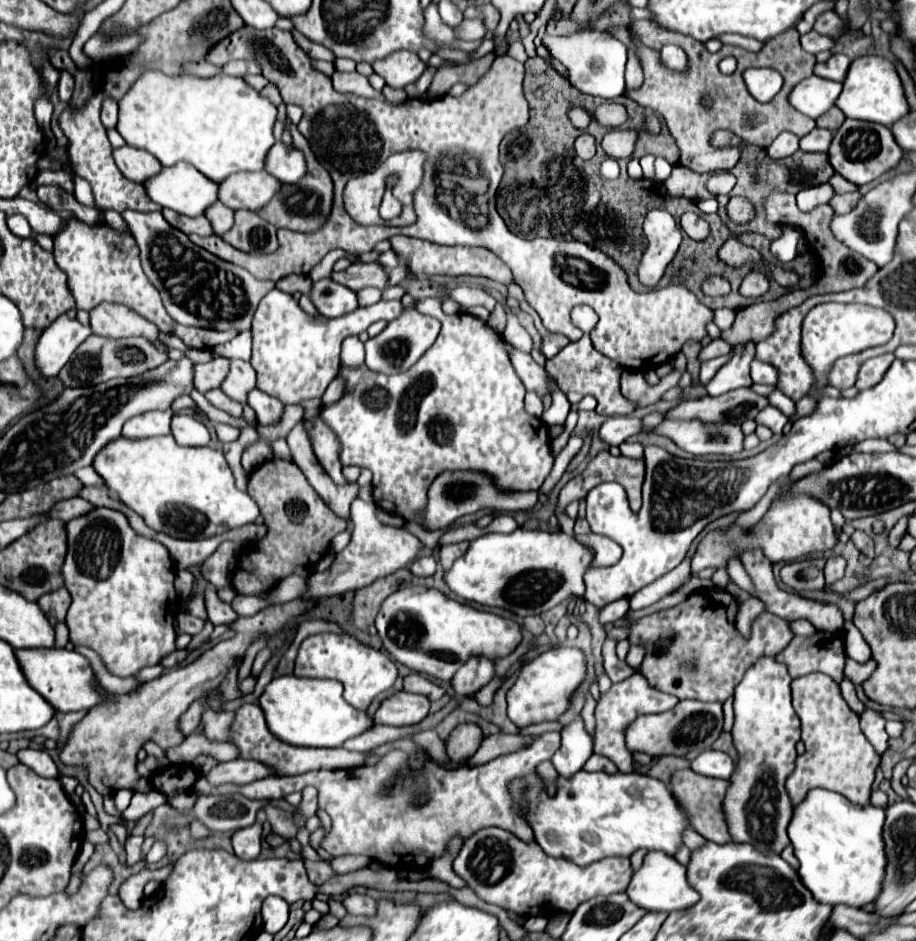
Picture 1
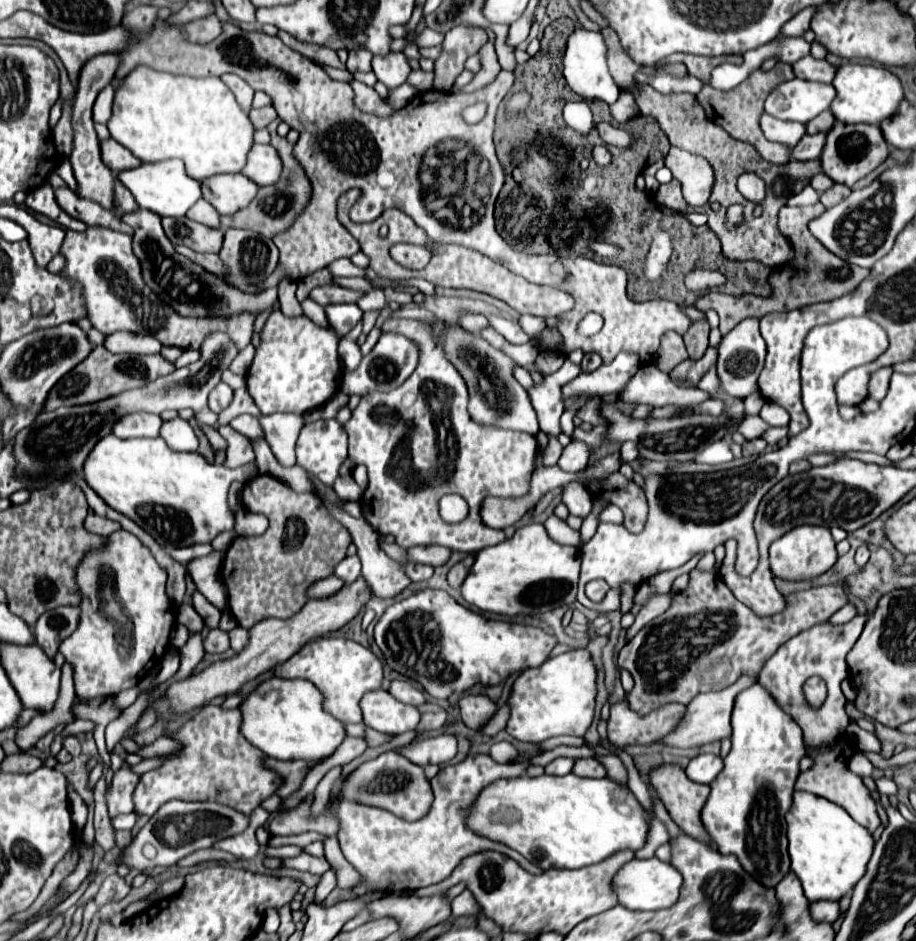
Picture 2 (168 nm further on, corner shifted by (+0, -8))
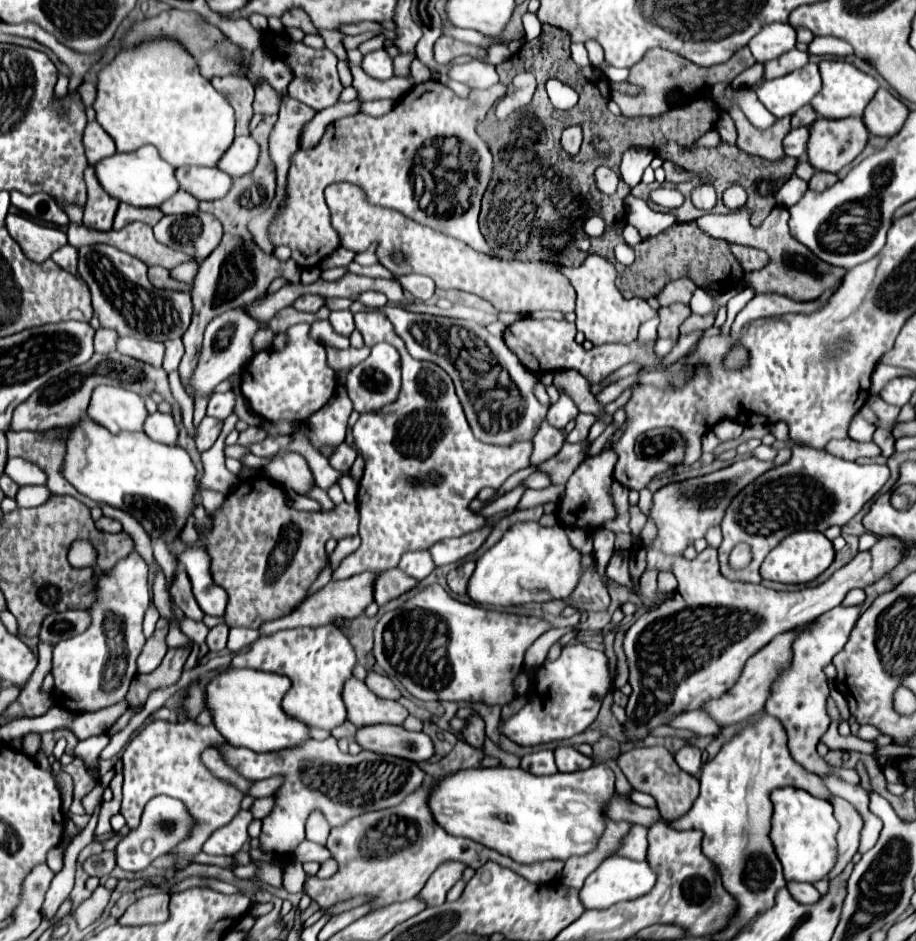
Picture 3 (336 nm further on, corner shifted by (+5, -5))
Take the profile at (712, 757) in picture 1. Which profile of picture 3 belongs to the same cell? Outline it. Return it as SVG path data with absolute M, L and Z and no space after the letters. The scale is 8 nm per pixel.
M682 747L676 755L674 755L676 763L690 775L694 777L700 777L700 771L702 771L702 751L698 747Z

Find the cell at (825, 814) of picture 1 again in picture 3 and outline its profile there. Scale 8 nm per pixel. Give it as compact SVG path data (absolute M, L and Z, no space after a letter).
M782 787L772 791L772 803L774 803L774 817L772 817L770 837L774 843L776 855L784 867L786 881L814 885L816 881L828 879L830 871L838 861L836 833L840 829L840 823L834 817L832 805L796 787Z

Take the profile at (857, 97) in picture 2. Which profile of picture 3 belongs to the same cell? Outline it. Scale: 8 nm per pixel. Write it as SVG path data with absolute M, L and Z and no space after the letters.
M822 61L820 63L820 75L822 75L822 91L812 99L814 111L824 119L844 119L844 117L862 117L866 105L872 101L872 97L878 91L878 81L854 67L846 61Z

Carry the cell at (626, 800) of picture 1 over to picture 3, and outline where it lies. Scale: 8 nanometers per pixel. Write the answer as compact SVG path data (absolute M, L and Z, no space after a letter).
M592 765L588 771L574 771L574 773L554 773L554 775L544 775L544 777L538 777L538 775L532 775L524 769L510 769L510 767L494 767L494 769L486 769L486 767L480 767L480 769L466 769L466 771L458 771L454 775L448 775L444 779L440 779L436 783L436 787L432 789L432 795L430 795L430 809L432 809L432 815L436 819L438 825L442 825L448 833L452 835L460 835L460 837L468 837L468 839L474 839L502 855L508 855L512 857L514 861L518 863L540 863L540 861L552 861L552 859L558 859L558 861L568 861L570 857L574 855L586 855L590 851L596 849L600 837L604 835L606 831L606 823L608 823L608 817L606 817L606 805L608 801L614 797L616 789L614 789L614 773L606 767L606 765Z

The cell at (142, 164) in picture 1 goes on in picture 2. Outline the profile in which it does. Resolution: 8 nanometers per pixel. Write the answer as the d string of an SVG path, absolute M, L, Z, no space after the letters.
M113 138L109 140L101 140L101 160L107 168L111 168L113 172L121 172L121 170L129 170L129 168L137 168L141 162L127 150L123 148L119 142L115 142Z

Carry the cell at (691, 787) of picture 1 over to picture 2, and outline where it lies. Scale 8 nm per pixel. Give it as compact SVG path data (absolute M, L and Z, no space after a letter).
M661 764L657 768L653 768L649 772L649 784L655 788L659 800L663 802L663 806L667 808L671 820L689 836L701 840L701 842L707 842L707 844L713 844L709 834L705 832L705 828L701 826L701 808L705 806L705 800L709 796L709 786L707 784L697 784L697 782L691 782L685 774L683 768L679 768L677 764Z

